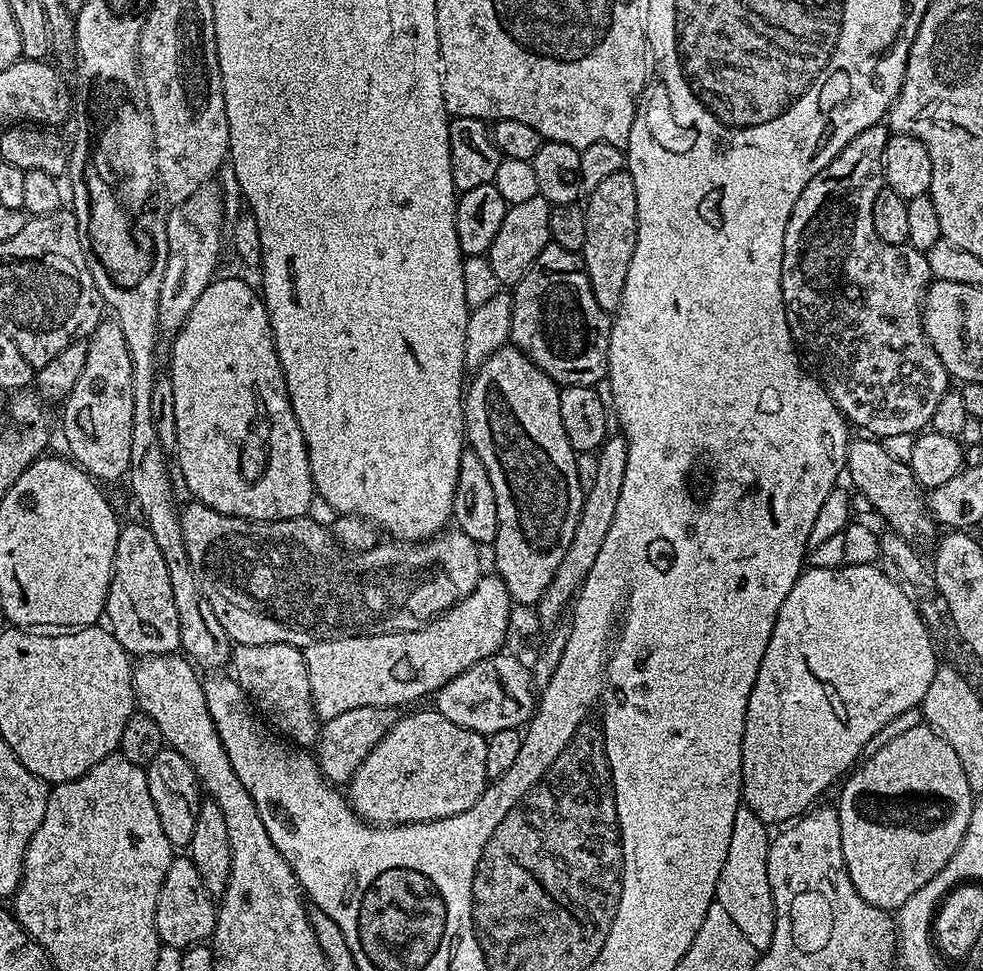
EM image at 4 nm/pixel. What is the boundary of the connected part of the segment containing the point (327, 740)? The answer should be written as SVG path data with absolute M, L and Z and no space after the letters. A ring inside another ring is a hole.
M358 706L358 710L346 710L346 714L338 714L338 718L323 721L314 745L314 759L320 765L324 779L333 786L347 785L366 754L370 754L374 746L382 742L382 738L393 728L397 719L398 712L395 708Z

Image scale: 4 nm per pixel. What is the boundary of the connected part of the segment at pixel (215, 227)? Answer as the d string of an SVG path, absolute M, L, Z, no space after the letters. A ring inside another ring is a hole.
M209 182L194 191L186 201L175 205L168 213L166 222L166 242L168 257L166 258L166 274L162 278L162 290L158 294L158 318L161 329L165 333L175 334L186 322L190 310L194 310L194 302L202 298L202 290L211 284L217 275L216 262L220 258L220 239L226 236L226 217L219 183Z

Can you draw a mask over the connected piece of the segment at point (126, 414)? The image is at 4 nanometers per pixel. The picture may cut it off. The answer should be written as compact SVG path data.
M105 318L100 321L100 325L92 331L92 335L87 337L86 343L86 366L82 369L82 374L78 374L78 382L74 382L74 390L69 394L67 400L62 405L64 411L64 440L68 443L71 459L79 467L83 468L93 480L103 482L103 480L125 479L128 467L130 466L130 426L134 422L134 390L132 389L132 363L130 362L130 350L126 346L126 337L122 334L122 326L118 326L116 321L111 318Z

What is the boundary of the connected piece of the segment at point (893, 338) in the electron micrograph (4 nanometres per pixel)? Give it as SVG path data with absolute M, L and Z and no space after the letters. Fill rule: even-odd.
M883 123L867 127L862 133L851 139L842 151L828 163L822 171L819 171L810 182L806 182L806 190L794 202L794 210L790 214L790 222L786 222L786 234L782 246L782 298L786 310L786 322L790 326L790 334L793 341L802 349L803 355L816 363L815 375L830 398L840 407L841 414L848 421L849 425L865 428L865 433L876 438L898 434L919 434L931 425L934 418L934 410L938 410L938 402L950 390L950 377L946 366L942 366L942 358L934 350L928 336L924 333L924 296L928 293L928 286L934 277L928 265L927 255L919 252L911 244L887 244L878 238L874 231L874 198L878 198L878 190L886 185L884 182L884 158L885 146L890 135L890 130Z

